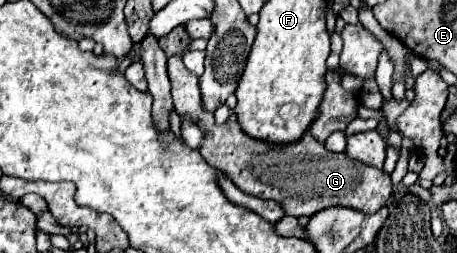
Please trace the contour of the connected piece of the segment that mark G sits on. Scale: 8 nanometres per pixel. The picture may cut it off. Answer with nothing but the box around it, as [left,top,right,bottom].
[168,57,390,217]

